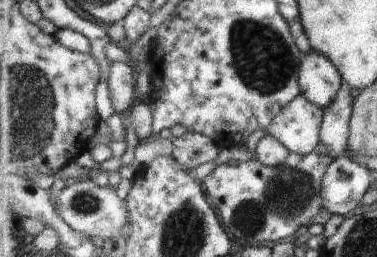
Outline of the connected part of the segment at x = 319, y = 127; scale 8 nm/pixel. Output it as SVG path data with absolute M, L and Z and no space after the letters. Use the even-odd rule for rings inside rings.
M304 95L280 112L269 134L300 156L312 154L322 143L326 113Z

